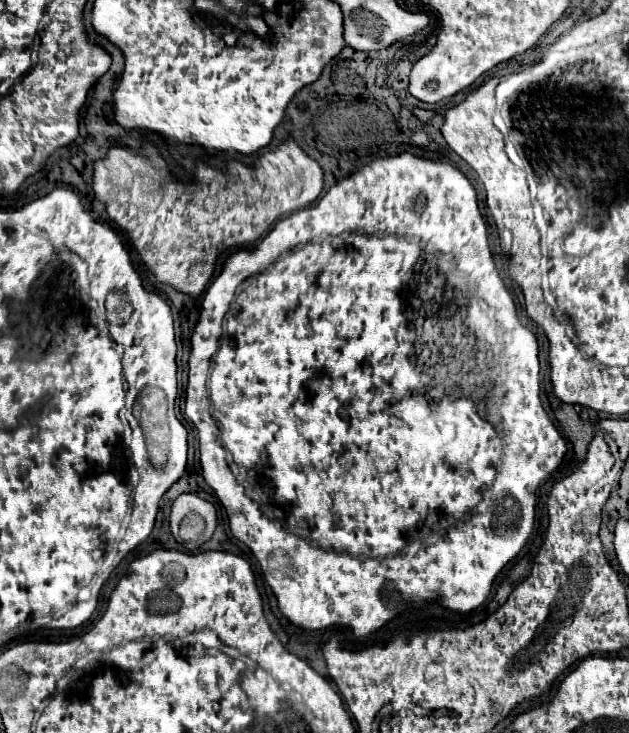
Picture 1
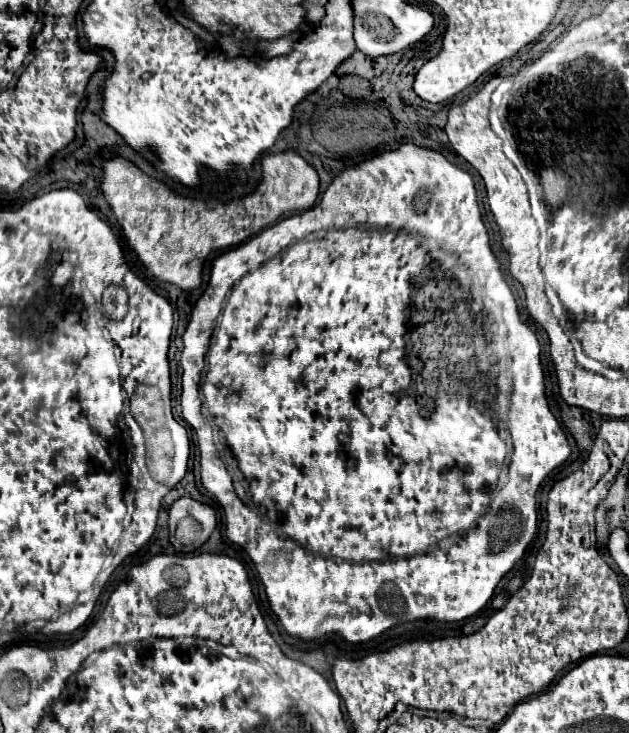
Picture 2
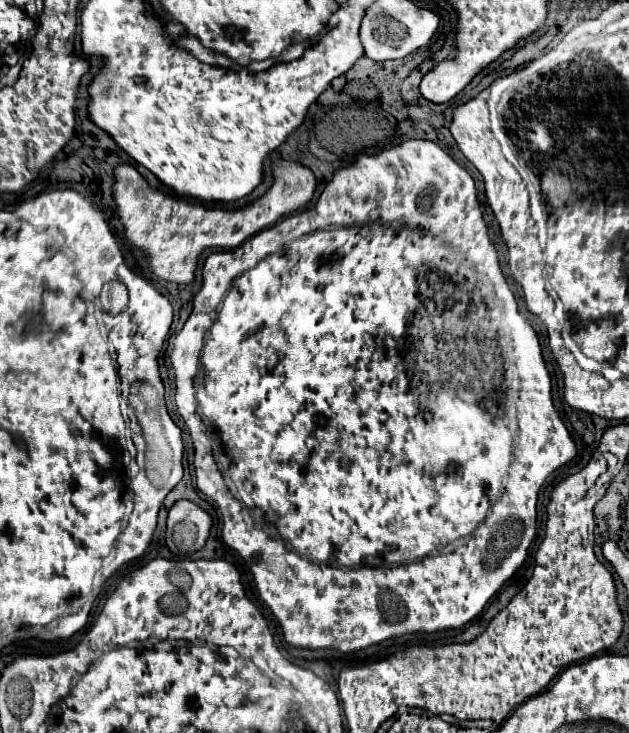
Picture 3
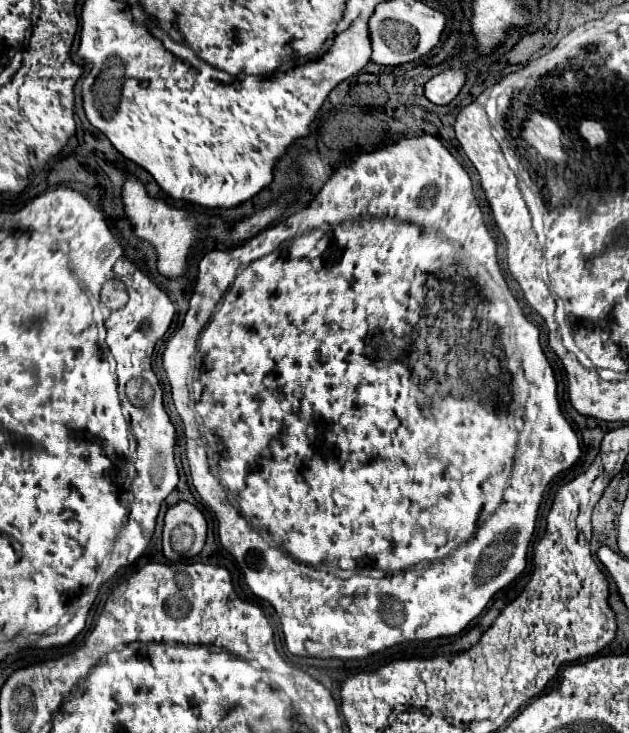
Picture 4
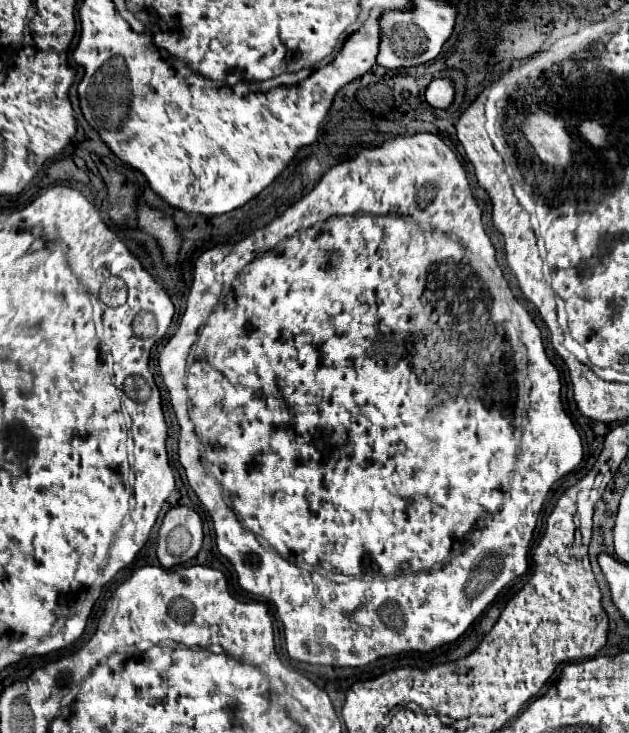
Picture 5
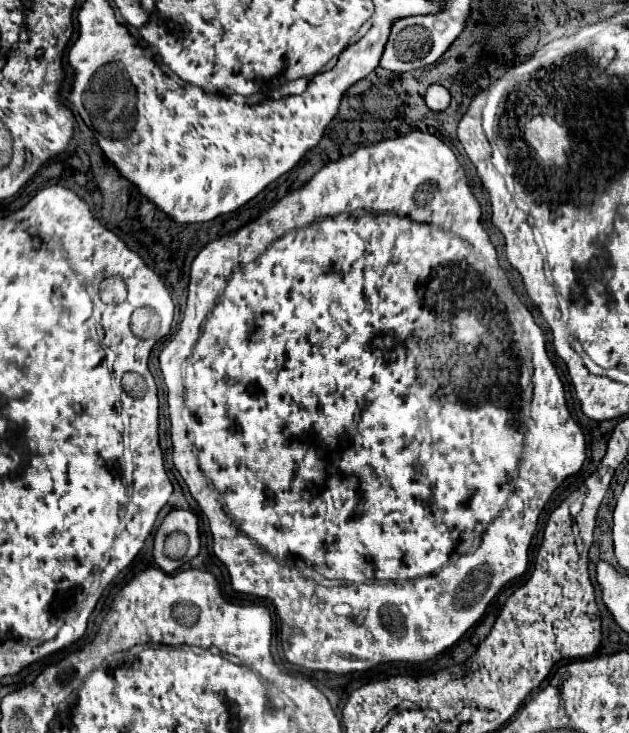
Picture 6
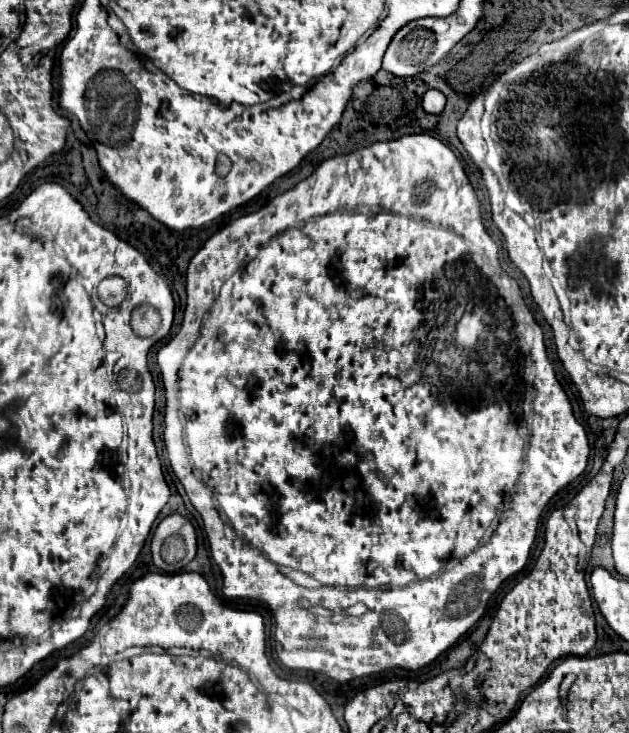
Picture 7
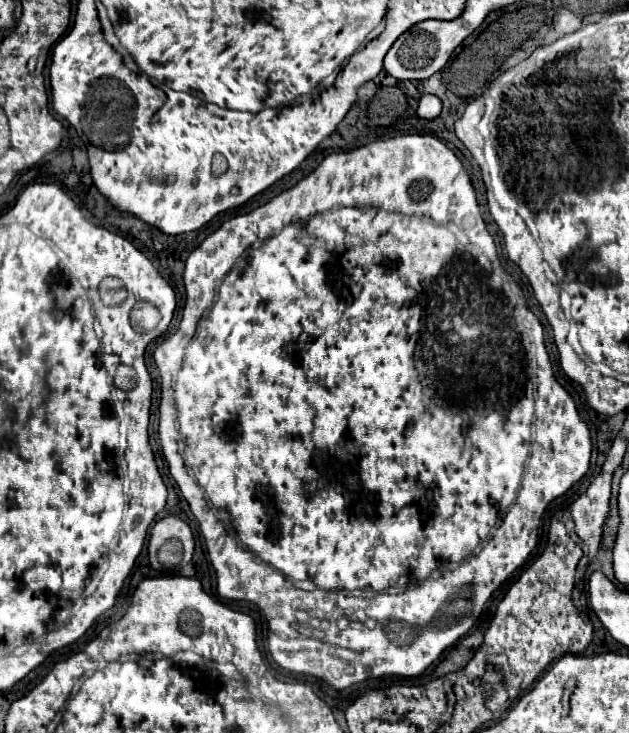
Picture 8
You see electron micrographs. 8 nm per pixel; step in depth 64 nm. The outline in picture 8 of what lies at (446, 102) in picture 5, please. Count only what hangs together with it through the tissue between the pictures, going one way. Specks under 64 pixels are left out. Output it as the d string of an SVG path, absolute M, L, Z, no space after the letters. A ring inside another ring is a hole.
M424 94L424 96L420 98L418 112L416 112L420 118L432 120L432 118L440 116L440 112L442 112L442 100L440 100L438 96L434 96L434 94Z

